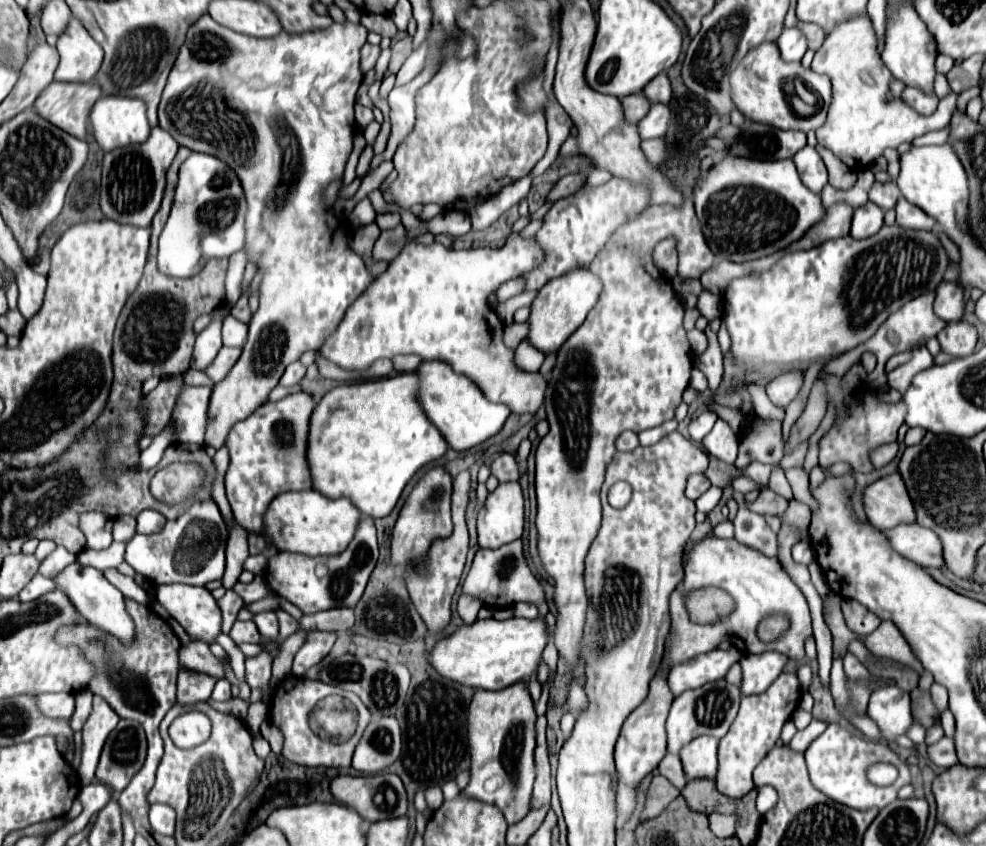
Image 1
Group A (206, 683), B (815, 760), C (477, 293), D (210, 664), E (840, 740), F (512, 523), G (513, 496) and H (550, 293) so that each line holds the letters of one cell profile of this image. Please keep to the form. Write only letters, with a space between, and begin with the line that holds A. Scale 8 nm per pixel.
A
B E
C
D
F G
H

